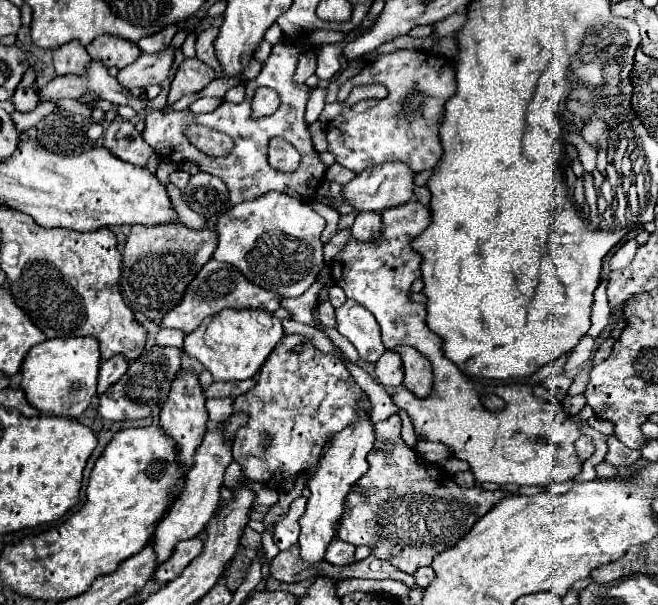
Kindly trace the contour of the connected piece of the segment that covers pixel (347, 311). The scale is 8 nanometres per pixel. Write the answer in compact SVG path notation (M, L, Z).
M348 299L340 309L336 309L338 331L356 347L364 361L376 363L386 351L380 339L380 329L370 311Z

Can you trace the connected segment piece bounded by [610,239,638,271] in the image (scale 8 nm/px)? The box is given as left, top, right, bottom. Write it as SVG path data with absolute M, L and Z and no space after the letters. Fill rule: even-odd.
M628 239L626 243L622 243L622 245L616 249L616 253L610 257L610 269L614 271L614 269L622 269L622 267L626 267L626 265L634 259L636 249L638 249L636 239Z

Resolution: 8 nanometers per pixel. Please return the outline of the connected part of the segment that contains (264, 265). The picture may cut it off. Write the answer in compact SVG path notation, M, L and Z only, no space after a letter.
M266 193L254 201L234 205L216 221L218 247L214 259L232 263L250 283L282 297L300 297L324 267L320 233L326 221L304 201L284 193Z

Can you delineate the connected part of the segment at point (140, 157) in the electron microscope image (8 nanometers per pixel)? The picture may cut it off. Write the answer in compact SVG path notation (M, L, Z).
M116 119L110 123L110 127L104 133L104 147L118 159L140 167L146 165L146 159L152 153L150 145L136 131L134 123L124 119Z

